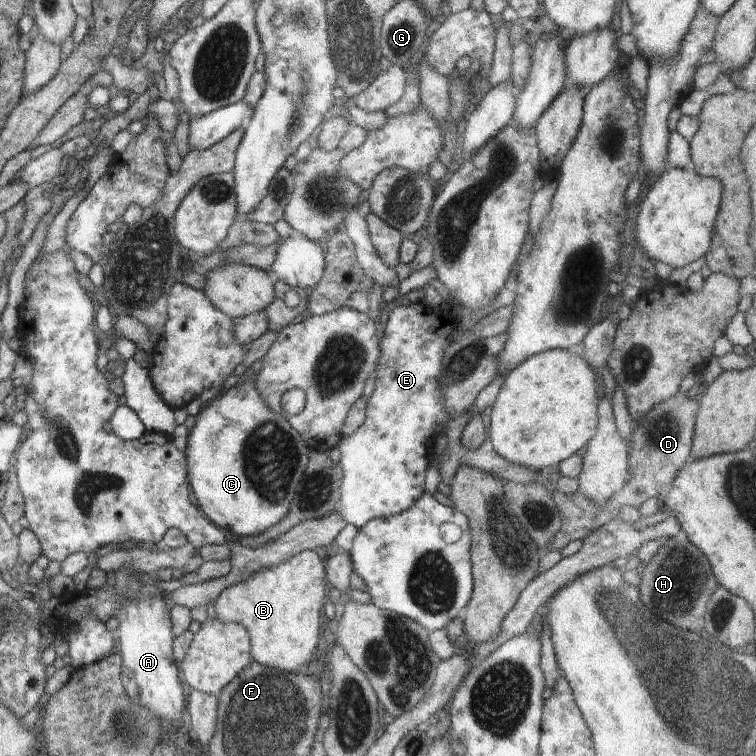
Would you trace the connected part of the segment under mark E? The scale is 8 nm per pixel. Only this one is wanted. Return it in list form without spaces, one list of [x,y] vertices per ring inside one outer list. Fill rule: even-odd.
[[[417,302],[411,303],[407,306],[395,306],[389,312],[384,335],[379,343],[380,354],[378,364],[375,366],[376,369],[373,372],[375,377],[375,388],[367,400],[364,422],[362,423],[362,426],[354,432],[354,434],[350,434],[350,436],[346,436],[346,438],[341,437],[340,442],[337,444],[338,450],[340,450],[339,463],[341,464],[343,475],[342,486],[340,486],[340,502],[334,513],[338,514],[338,516],[346,522],[346,525],[354,524],[354,526],[359,529],[362,528],[366,522],[374,520],[374,518],[389,517],[400,514],[401,512],[404,512],[406,508],[410,508],[410,506],[412,506],[412,504],[414,504],[414,502],[416,502],[416,500],[425,493],[425,476],[431,459],[432,448],[434,447],[434,435],[445,434],[446,426],[448,426],[448,422],[450,422],[450,412],[448,412],[448,410],[446,410],[446,406],[444,406],[444,394],[442,394],[444,390],[440,388],[440,382],[438,382],[438,376],[442,374],[442,358],[444,358],[444,352],[446,352],[446,348],[450,346],[455,335],[460,332],[458,330],[458,322],[460,322],[461,317],[453,312],[450,307],[451,305],[448,302],[445,302],[443,306],[435,310],[424,302]]]

